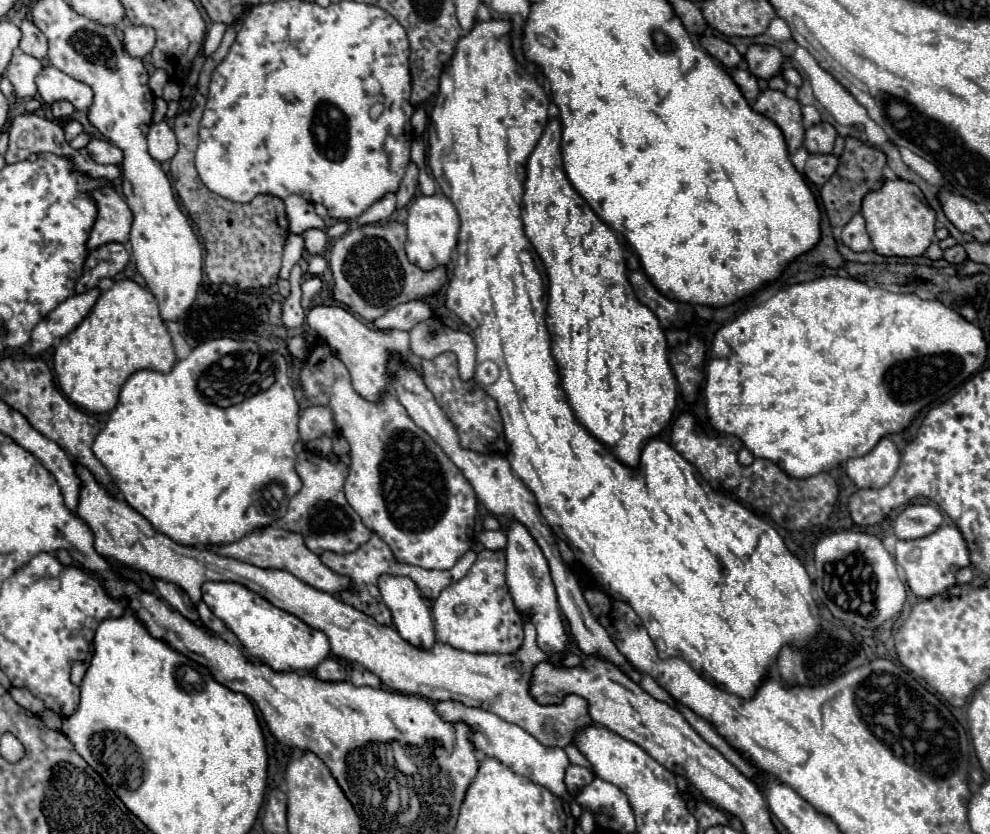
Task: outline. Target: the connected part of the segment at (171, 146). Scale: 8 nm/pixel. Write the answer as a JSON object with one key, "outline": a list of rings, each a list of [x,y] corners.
{"outline":[[[166,122],[152,124],[148,132],[148,152],[156,162],[168,162],[176,154],[176,136]]]}

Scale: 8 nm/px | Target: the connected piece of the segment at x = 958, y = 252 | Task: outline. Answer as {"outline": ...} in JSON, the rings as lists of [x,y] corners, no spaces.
{"outline":[[[956,244],[956,246],[952,246],[952,248],[948,248],[948,250],[944,252],[944,260],[950,262],[952,266],[964,264],[966,258],[968,258],[968,256],[966,256],[966,250],[964,250],[960,244]]]}

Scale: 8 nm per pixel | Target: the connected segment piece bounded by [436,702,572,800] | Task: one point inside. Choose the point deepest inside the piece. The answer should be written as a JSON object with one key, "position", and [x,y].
{"position":[509,743]}

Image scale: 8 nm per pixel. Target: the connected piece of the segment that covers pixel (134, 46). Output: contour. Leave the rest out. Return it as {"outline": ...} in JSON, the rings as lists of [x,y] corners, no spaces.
{"outline":[[[126,26],[124,28],[124,46],[130,56],[144,58],[152,52],[156,44],[156,32],[152,26]]]}

